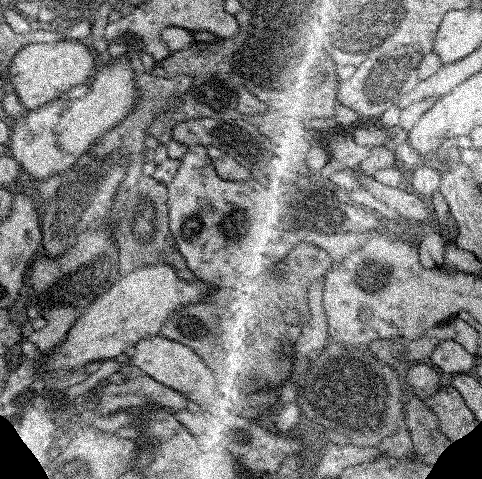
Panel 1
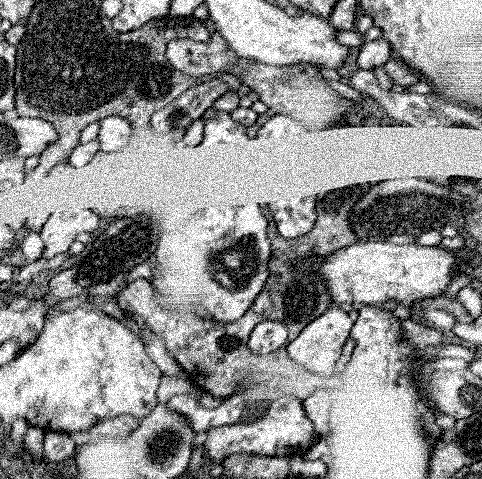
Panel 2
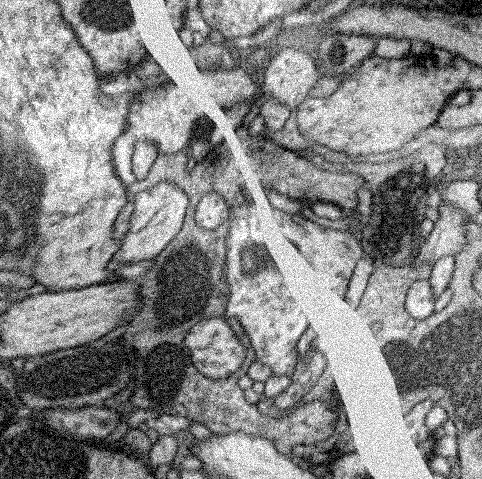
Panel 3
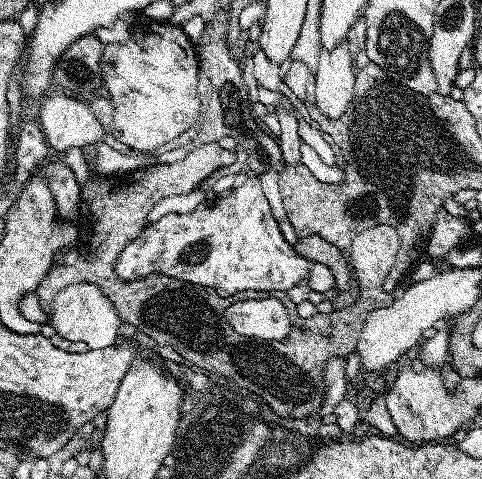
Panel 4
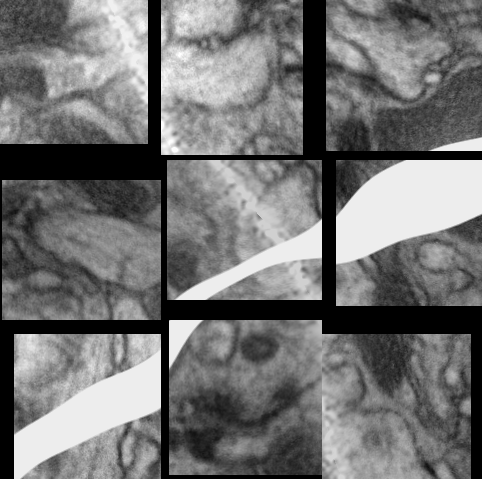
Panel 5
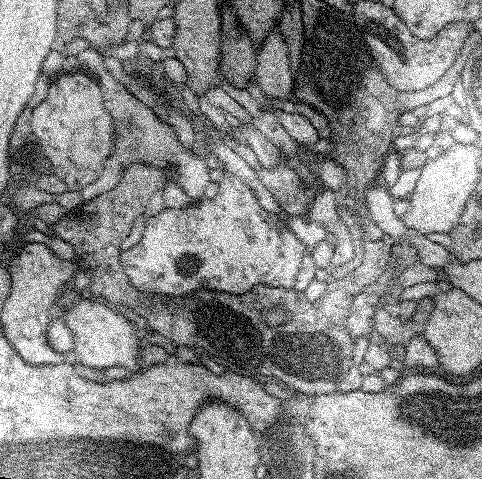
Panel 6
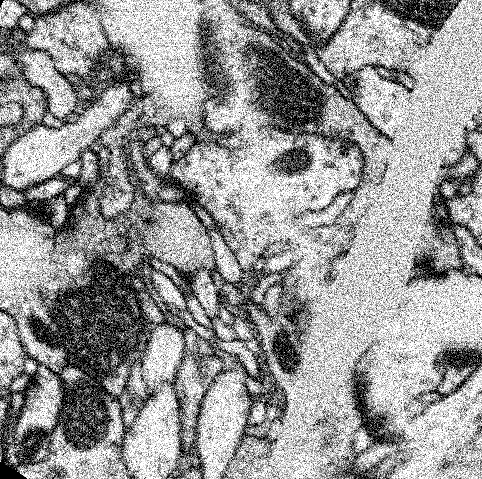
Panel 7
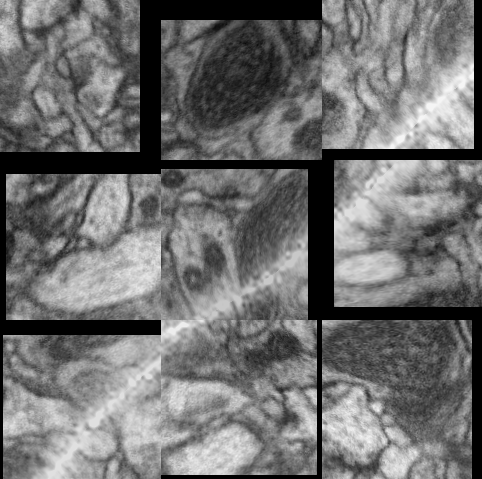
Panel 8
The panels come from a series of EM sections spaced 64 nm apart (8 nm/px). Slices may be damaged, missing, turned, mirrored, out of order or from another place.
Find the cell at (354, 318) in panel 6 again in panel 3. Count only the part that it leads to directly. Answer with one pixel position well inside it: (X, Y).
(167, 425)

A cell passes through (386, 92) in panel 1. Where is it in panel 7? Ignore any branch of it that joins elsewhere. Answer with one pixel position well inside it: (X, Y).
(165, 348)

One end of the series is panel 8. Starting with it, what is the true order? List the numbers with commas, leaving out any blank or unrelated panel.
8, 1, 5, 2, 3, 4, 7, 6

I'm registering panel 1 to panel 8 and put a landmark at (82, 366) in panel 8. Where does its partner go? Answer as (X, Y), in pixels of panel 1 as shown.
(70, 257)

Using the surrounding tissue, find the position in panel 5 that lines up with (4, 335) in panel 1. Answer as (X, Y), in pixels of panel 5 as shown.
(10, 132)

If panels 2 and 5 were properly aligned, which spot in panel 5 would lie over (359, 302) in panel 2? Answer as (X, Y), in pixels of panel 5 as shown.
(111, 284)

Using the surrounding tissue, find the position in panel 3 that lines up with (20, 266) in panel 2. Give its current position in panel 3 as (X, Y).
(476, 170)

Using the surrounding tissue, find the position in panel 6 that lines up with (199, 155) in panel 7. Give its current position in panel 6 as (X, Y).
(288, 270)

